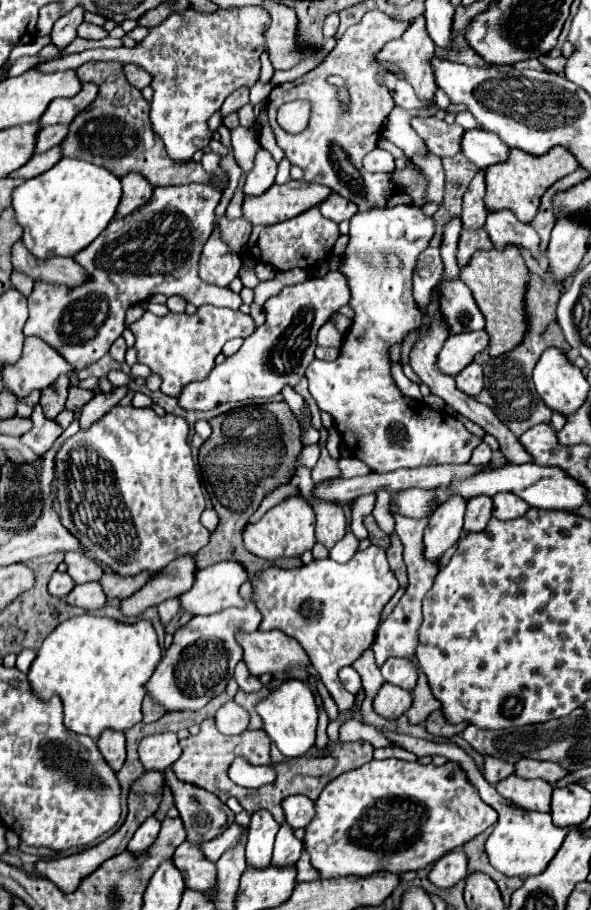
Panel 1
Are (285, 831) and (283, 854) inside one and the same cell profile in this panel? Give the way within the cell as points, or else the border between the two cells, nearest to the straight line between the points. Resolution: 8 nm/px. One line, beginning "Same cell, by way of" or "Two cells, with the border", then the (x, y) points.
Same cell, by way of (283, 843)

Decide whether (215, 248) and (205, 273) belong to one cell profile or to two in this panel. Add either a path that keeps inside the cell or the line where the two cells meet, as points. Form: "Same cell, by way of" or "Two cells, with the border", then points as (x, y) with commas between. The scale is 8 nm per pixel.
Same cell, by way of (213, 261)

